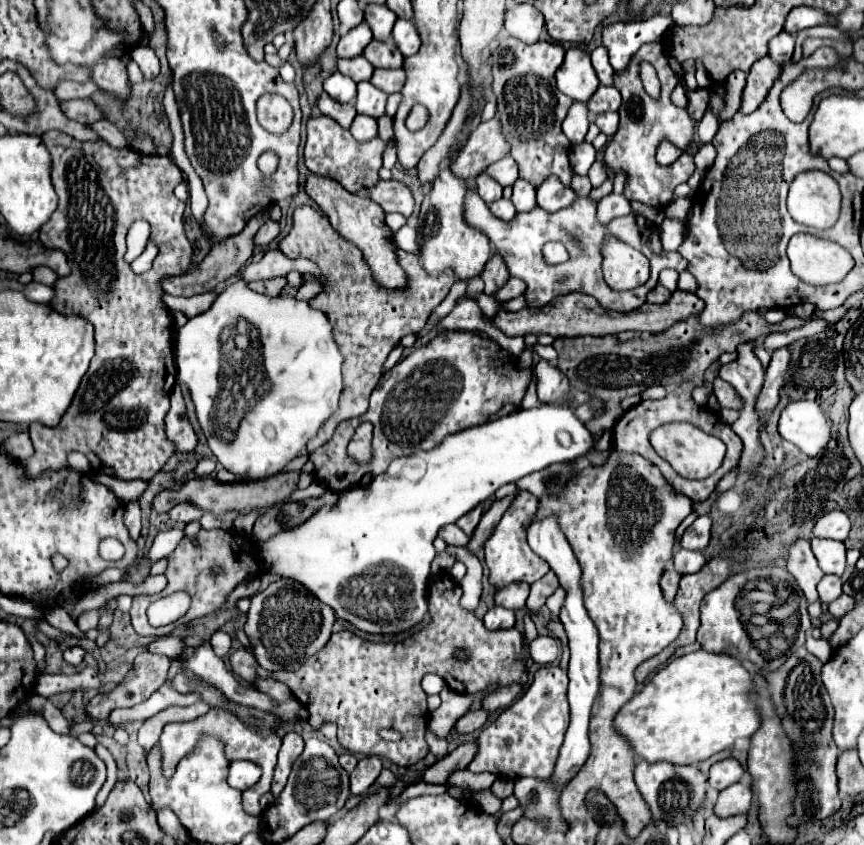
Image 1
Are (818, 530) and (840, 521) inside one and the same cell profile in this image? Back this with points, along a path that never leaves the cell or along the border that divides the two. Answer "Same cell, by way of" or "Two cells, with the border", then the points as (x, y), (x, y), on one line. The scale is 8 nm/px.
Same cell, by way of (829, 520)

